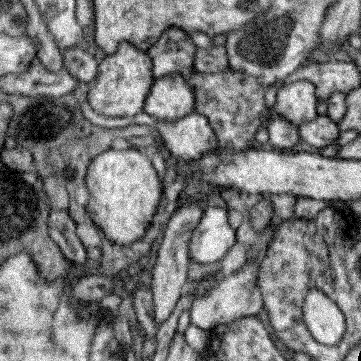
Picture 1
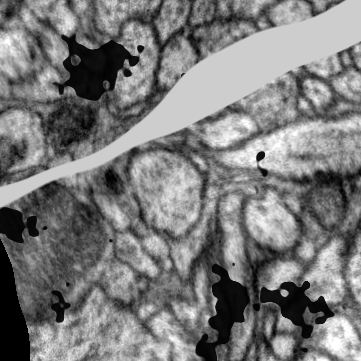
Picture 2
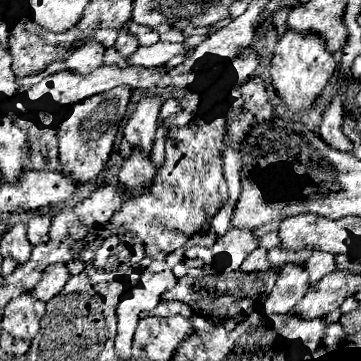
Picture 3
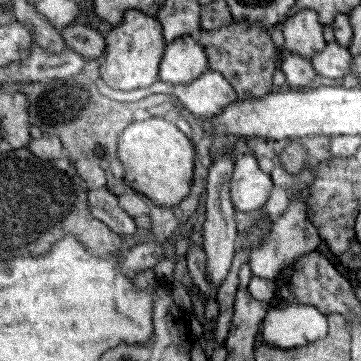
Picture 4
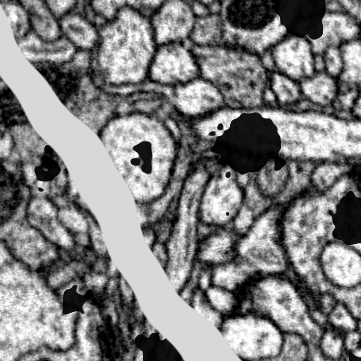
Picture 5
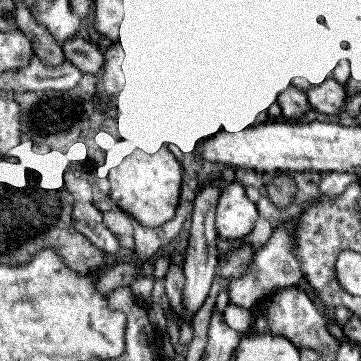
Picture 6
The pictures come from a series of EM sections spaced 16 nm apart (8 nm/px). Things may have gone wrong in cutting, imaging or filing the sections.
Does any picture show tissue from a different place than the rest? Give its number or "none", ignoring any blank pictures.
3

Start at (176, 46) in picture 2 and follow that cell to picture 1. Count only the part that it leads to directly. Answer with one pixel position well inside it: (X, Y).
(171, 99)

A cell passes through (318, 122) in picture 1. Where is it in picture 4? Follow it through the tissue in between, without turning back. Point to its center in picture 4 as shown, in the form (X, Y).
(335, 62)

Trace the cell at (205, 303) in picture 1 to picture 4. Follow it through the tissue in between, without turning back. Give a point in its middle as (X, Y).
(291, 237)

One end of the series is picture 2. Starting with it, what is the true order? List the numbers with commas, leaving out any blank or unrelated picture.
2, 5, 6, 4, 1

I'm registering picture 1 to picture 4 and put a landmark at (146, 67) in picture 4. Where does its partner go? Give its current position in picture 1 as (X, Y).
(133, 97)

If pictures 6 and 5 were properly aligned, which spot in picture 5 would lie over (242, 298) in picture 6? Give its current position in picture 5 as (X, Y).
(224, 282)

